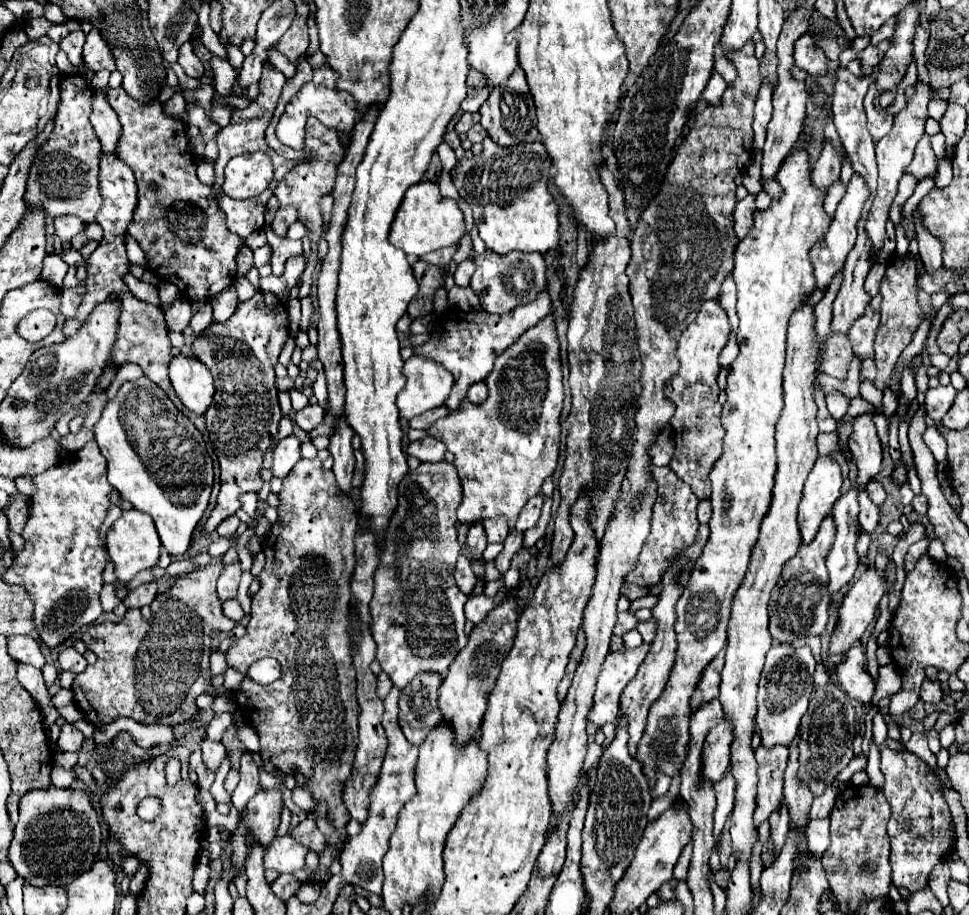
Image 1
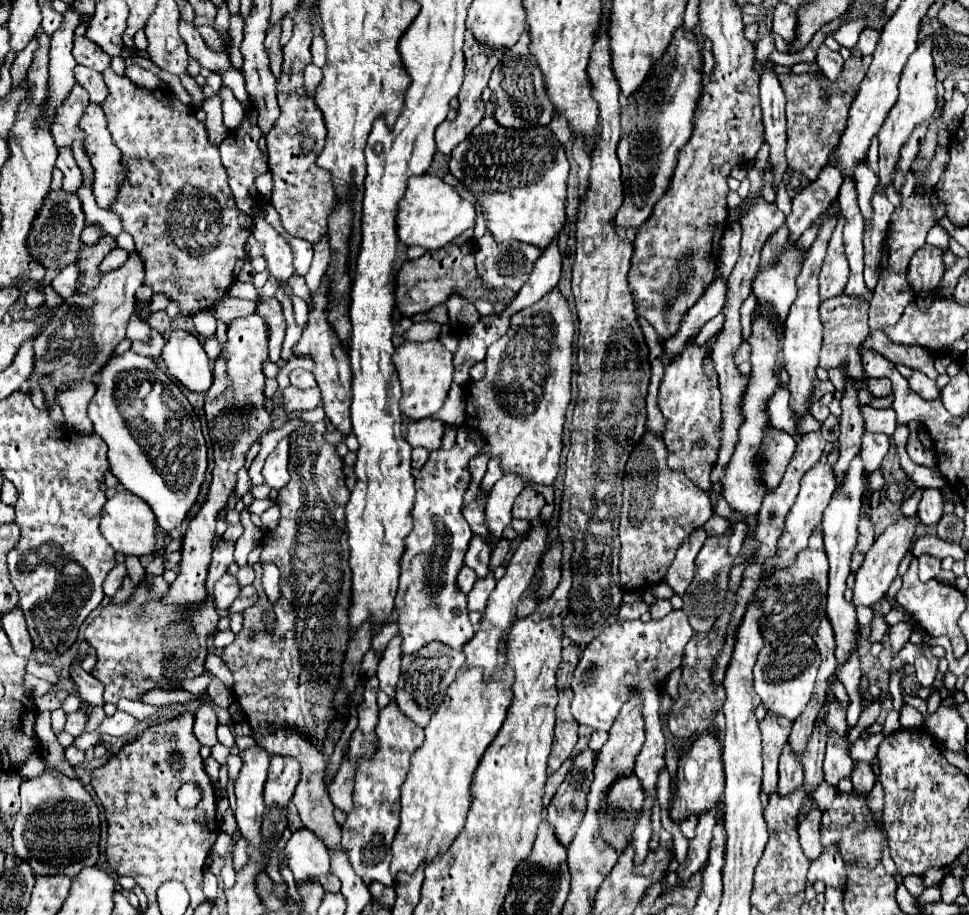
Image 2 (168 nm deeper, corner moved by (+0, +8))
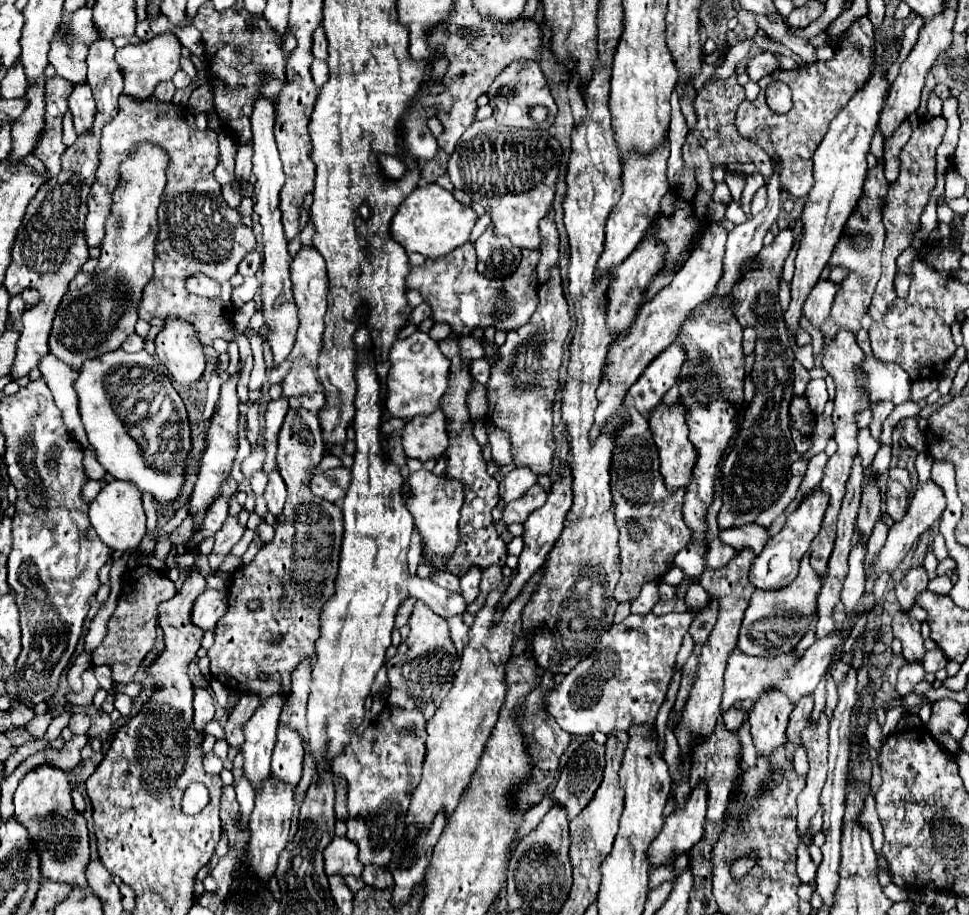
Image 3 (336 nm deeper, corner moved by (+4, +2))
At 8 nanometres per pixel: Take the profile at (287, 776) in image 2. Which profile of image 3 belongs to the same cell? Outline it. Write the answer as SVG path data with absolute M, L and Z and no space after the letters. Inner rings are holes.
M279 725L277 743L271 761L271 775L279 781L297 787L303 773L303 757L305 757L303 739L299 739L299 735L291 731L291 727Z

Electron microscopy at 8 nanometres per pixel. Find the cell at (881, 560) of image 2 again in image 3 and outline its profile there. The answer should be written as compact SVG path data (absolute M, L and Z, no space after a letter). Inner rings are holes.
M931 479L925 481L925 483L919 483L919 485L917 485L917 491L915 491L915 495L913 495L913 499L911 499L911 505L909 505L907 515L903 517L901 523L895 523L895 525L889 529L887 543L885 543L885 547L879 551L879 555L877 555L875 563L873 563L875 577L879 577L883 571L893 573L893 571L901 565L901 561L903 561L903 557L907 555L907 551L911 549L911 545L919 539L919 535L925 533L935 521L939 521L939 517L941 517L943 511L945 511L945 495L943 495L943 489L941 489L935 481L931 481Z

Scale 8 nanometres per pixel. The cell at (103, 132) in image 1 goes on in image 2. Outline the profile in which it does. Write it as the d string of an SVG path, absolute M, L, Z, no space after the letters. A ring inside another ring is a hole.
M77 65L75 67L75 79L77 79L77 83L81 87L87 89L87 93L91 97L91 103L95 103L99 107L105 103L105 99L107 99L107 85L105 85L103 77L97 71Z

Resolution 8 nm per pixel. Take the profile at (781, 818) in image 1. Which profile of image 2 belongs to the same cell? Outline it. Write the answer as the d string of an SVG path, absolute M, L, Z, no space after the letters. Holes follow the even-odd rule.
M785 745L783 755L779 759L779 787L777 787L777 793L779 795L793 793L801 783L803 783L803 769L801 769L801 765L795 763L795 759L791 755L791 749Z

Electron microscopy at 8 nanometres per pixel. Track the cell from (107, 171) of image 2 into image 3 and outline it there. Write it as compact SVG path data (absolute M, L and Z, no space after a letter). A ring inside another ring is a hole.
M87 83L73 87L69 95L69 113L73 115L75 131L79 135L91 131L93 119L95 119L95 99L91 93L91 87Z

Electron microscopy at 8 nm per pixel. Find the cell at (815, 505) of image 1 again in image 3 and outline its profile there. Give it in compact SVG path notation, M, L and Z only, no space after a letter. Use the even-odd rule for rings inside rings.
M815 489L809 497L805 497L801 501L797 511L793 511L793 515L787 517L783 529L765 543L763 551L755 557L755 561L751 565L751 573L749 573L749 579L757 589L763 589L763 591L781 589L781 587L787 587L791 581L795 581L797 571L799 571L799 561L809 551L811 541L819 533L827 503L829 503L827 495L821 489Z

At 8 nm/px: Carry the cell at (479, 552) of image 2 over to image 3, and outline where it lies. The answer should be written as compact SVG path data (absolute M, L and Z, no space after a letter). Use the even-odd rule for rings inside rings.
M471 567L471 571L467 571L461 577L461 595L467 603L473 603L479 595L479 581L481 581L481 571L477 567Z

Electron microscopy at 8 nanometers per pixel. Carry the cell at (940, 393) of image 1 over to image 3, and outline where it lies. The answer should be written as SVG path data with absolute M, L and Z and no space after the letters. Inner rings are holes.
M871 353L861 359L859 373L857 381L867 391L871 403L893 401L895 405L901 405L909 399L911 381L899 363L885 363Z

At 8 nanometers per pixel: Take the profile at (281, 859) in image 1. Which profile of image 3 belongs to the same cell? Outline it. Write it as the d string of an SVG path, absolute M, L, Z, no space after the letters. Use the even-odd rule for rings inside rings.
M335 837L325 849L325 873L341 873L361 877L363 863L359 863L359 847L351 843L347 837Z

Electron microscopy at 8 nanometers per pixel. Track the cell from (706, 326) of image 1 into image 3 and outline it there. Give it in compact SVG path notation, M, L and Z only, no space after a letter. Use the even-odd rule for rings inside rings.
M663 403L649 415L649 425L653 439L659 449L659 461L661 461L661 475L667 483L669 491L679 491L679 487L687 487L693 475L693 467L697 461L695 447L687 439L687 421L685 421L685 409L681 405L665 407Z

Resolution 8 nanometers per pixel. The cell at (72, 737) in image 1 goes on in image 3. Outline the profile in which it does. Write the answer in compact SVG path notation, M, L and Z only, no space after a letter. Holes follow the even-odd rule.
M77 713L77 715L73 715L71 721L69 721L69 729L71 729L75 735L87 733L89 727L91 727L91 717L89 717L87 713Z

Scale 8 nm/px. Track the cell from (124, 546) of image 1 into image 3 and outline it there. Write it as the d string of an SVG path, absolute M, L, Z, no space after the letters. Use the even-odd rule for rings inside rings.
M119 479L107 483L99 491L99 495L89 503L89 519L107 547L117 551L137 549L137 545L145 537L145 511L141 505L141 491L133 483Z

